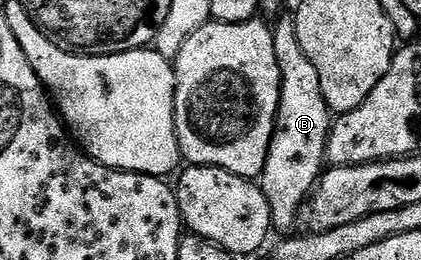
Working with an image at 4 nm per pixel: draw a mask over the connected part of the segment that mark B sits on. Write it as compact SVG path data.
M283 17L277 25L273 27L274 47L282 91L278 119L274 125L272 144L262 169L260 185L268 200L273 229L277 233L279 230L279 235L286 236L293 231L290 229L294 225L299 225L302 208L307 198L314 193L314 187L327 165L326 145L330 139L332 112L320 92L320 76L316 76L312 60L304 56L304 48L300 48L300 40L296 40L293 17Z

